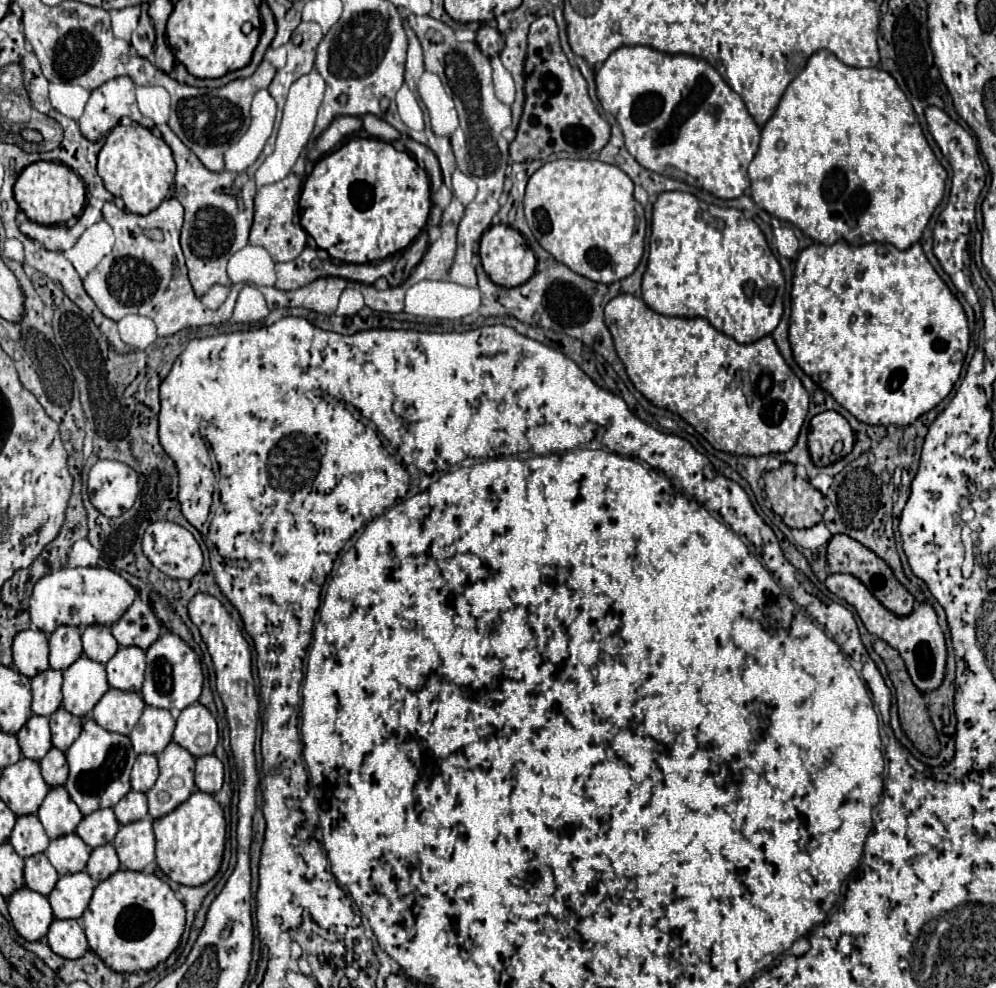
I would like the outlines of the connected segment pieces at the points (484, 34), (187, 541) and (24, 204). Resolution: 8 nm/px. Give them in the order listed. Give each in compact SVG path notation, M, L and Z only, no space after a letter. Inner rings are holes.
M482 27L478 29L476 33L476 45L482 49L482 53L486 57L496 57L502 47L504 47L504 41L502 41L502 35L498 33L498 29L492 29L492 27Z
M156 521L146 529L142 551L158 571L170 577L188 579L202 567L198 541L190 531L170 521Z
M38 161L28 165L16 185L14 185L14 199L18 201L20 209L26 213L30 221L42 225L62 225L72 217L78 217L86 205L86 187L80 177L66 165L54 161Z

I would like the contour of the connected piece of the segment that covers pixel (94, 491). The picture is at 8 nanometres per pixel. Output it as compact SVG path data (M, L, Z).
M98 461L88 473L90 503L106 517L126 513L138 495L136 471L120 461Z

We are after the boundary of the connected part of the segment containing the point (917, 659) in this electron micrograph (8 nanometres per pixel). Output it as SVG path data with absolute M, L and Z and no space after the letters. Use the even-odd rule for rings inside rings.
M846 573L828 575L824 585L828 587L828 591L832 591L834 595L844 599L848 605L852 605L858 611L864 627L874 637L878 637L878 639L886 641L890 647L898 649L900 657L906 663L910 679L918 687L920 693L928 693L928 691L934 691L936 687L940 687L940 683L944 679L944 667L946 667L946 643L944 643L944 633L938 625L936 611L930 605L922 603L908 617L896 617L888 609L884 609L884 605L880 605L880 601L876 601L876 597L872 597L872 593L866 589L866 585L862 585L852 575L846 575Z

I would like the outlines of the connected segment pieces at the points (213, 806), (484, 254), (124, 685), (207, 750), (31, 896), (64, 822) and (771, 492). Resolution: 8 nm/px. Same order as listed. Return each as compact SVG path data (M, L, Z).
M194 791L184 805L154 821L156 835L156 863L172 881L188 887L198 887L208 883L220 869L224 841L226 841L226 821L220 805L208 793Z
M492 225L480 239L480 259L482 259L482 267L488 273L488 277L502 287L518 287L522 283L526 283L534 271L536 271L536 257L534 253L526 247L524 237L508 227L508 225Z
M118 649L118 653L106 663L108 685L118 691L140 693L144 681L144 651L142 649Z
M200 703L184 709L176 719L174 741L180 747L188 749L196 759L214 753L214 747L218 743L218 729L210 711Z
M28 887L16 891L8 899L8 911L16 933L30 943L42 941L54 921L48 897L32 893Z
M64 787L50 789L46 795L38 819L44 825L44 831L50 839L58 839L76 831L78 823L82 821L82 813L76 809L76 803L68 797Z
M784 463L780 469L766 471L764 473L764 491L772 503L772 511L778 513L790 529L806 529L806 527L814 527L822 521L822 515L826 509L822 493L818 489L814 489L808 479L798 477L792 463Z

